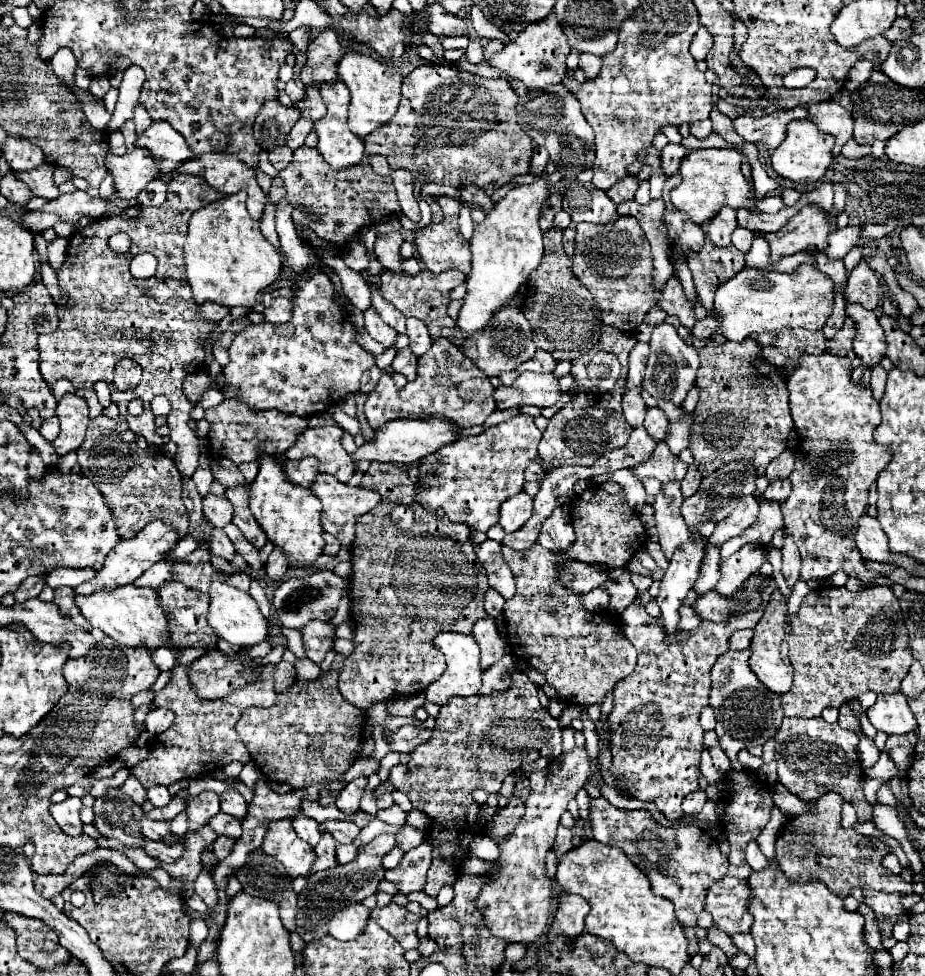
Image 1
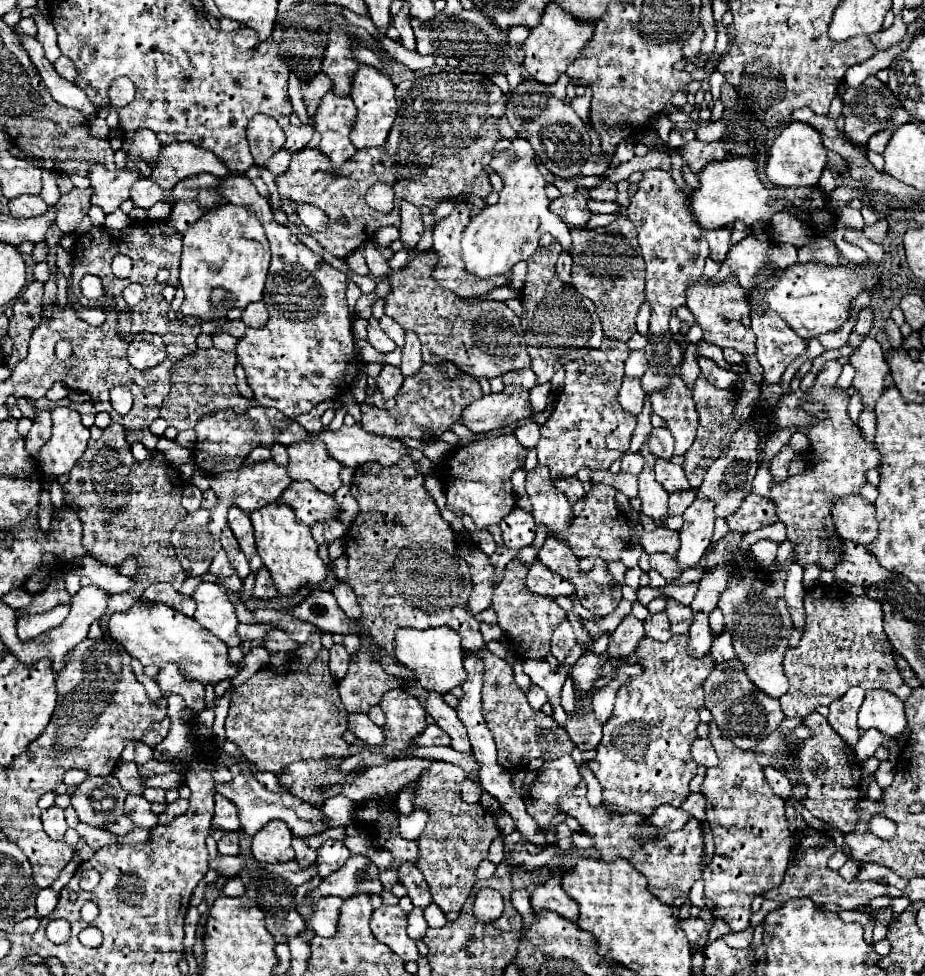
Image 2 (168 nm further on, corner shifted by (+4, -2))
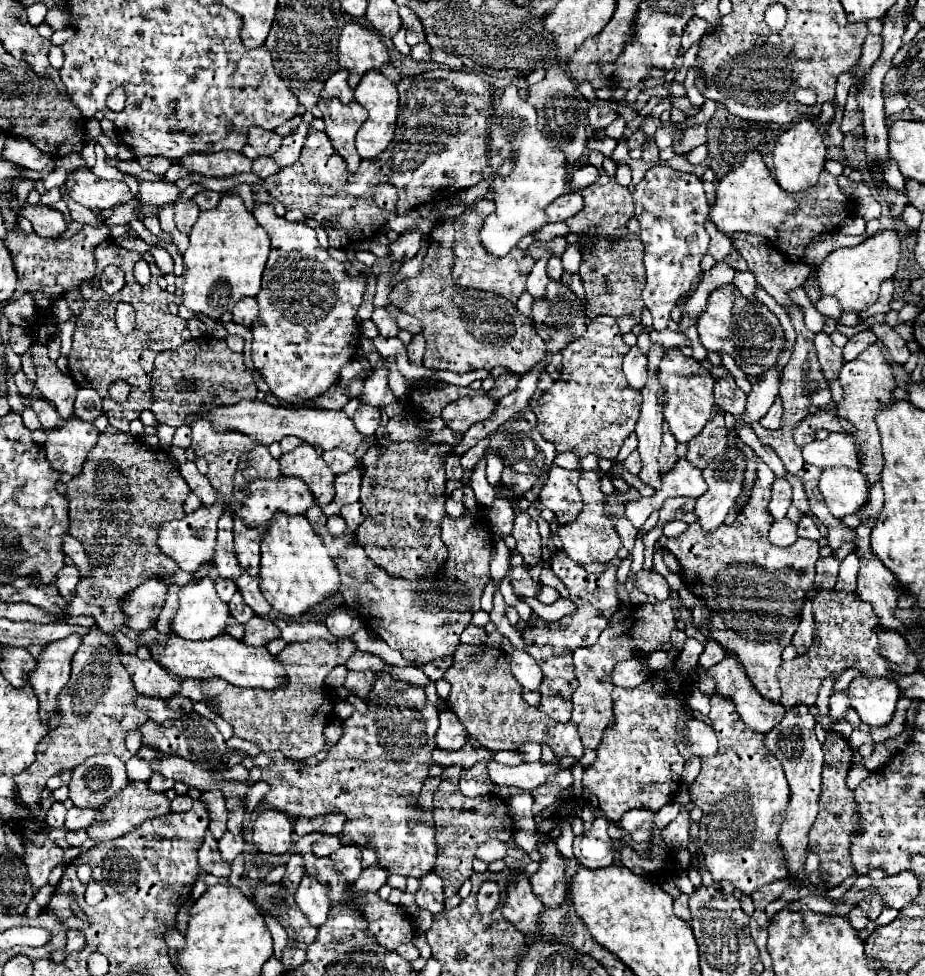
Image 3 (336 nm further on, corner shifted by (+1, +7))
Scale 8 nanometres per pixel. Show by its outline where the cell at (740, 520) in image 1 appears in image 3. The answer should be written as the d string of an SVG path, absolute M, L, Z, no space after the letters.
M776 479L772 485L772 497L768 503L768 511L772 519L782 519L786 515L790 507L790 499L792 499L792 487L788 485L788 481Z

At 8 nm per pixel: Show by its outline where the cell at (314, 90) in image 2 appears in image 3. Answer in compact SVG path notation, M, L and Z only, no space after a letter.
M338 69L328 77L320 91L320 99L332 99L338 97L342 103L350 103L354 99L354 91L348 87L348 71Z

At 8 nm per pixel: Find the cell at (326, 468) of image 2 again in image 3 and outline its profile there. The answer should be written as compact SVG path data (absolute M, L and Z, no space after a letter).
M300 443L294 451L280 457L280 471L282 475L294 475L304 479L316 503L330 503L334 497L334 479L336 475L326 465L324 457L316 453L316 449L308 443Z

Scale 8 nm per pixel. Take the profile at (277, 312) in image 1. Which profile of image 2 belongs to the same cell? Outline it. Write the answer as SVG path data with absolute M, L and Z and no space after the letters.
M253 302L249 304L243 314L241 314L241 320L245 322L245 326L249 328L263 328L267 324L267 308L263 302Z

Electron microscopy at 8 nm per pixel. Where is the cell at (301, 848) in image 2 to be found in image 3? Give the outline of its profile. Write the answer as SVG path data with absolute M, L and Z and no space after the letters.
M292 853L290 859L288 859L288 863L286 863L286 875L284 875L282 883L284 883L290 891L296 891L296 887L298 887L300 879L304 877L304 873L306 873L306 871L304 871L304 855Z

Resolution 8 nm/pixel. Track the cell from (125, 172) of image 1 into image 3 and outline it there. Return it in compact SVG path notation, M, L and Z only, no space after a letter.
M86 167L76 169L74 177L76 185L72 189L66 189L66 195L88 209L110 209L118 203L134 199L126 181L100 181Z

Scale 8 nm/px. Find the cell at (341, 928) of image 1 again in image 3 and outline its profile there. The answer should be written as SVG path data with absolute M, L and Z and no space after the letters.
M304 875L296 891L296 903L300 911L308 917L310 925L314 927L324 925L328 919L330 905L332 905L328 897L328 885L320 883L316 877Z

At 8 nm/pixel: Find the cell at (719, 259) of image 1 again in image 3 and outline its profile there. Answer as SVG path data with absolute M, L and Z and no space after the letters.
M722 285L716 291L712 291L712 295L708 297L704 313L700 313L700 317L698 317L696 327L700 333L700 341L708 351L718 351L718 353L726 351L726 353L734 355L736 363L748 375L760 375L760 373L764 373L764 369L772 367L772 361L776 359L776 353L780 351L780 337L784 335L784 329L780 327L780 321L776 319L776 315L770 311L764 311L764 305L762 305L762 313L754 315L750 301L744 297L738 297L736 285Z

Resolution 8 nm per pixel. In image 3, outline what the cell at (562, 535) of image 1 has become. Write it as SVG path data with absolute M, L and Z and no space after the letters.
M556 549L556 553L550 559L552 563L552 571L558 579L562 579L562 583L568 587L570 591L570 599L578 605L578 611L572 615L572 623L566 631L560 631L560 623L546 623L542 621L538 615L532 615L532 623L528 625L528 629L522 631L522 637L526 639L528 653L536 659L536 663L542 667L544 679L542 685L538 687L538 693L542 695L542 703L540 703L540 711L546 713L548 717L556 719L556 721L568 721L570 719L570 697L572 697L572 679L574 679L574 665L572 665L572 653L578 647L586 647L586 645L594 645L600 637L600 633L606 629L608 619L620 609L620 601L618 601L618 579L616 579L616 567L606 563L606 569L602 573L588 573L586 569L582 569L578 563L574 563L564 551Z

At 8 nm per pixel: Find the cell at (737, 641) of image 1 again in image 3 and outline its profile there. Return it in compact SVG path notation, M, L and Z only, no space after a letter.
M710 639L710 641L706 643L706 647L704 647L704 653L700 655L700 665L702 665L704 669L708 669L708 667L712 667L714 663L722 661L726 655L728 655L728 651L726 651L718 641Z

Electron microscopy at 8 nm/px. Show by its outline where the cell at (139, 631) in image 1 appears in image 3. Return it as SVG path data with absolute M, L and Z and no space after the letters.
M170 631L166 635L166 645L152 643L148 645L148 649L156 663L160 663L170 675L180 677L180 679L220 677L238 687L278 689L280 685L284 685L284 677L286 677L282 665L274 659L274 655L266 651L266 647L246 645L244 641L238 641L230 635L218 635L212 639L204 639L204 641L188 641L176 635L174 631Z

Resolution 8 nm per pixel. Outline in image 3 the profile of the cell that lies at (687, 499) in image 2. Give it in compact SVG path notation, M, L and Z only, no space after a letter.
M674 497L674 499L666 499L664 505L660 507L660 525L672 519L684 519L686 523L696 521L694 513L694 499L692 497Z

